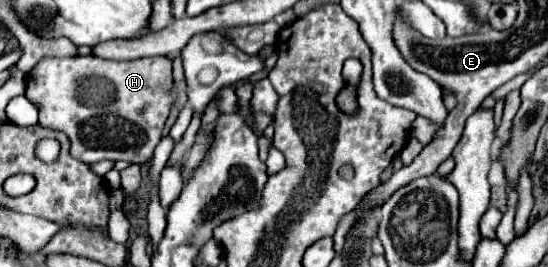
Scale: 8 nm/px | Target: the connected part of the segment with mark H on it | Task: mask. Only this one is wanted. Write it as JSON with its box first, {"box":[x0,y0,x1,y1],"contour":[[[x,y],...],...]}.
{"box":[26,57,172,163],"contour":[[[46,57],[28,75],[26,97],[40,103],[40,125],[64,131],[72,141],[74,159],[98,163],[102,159],[146,163],[158,141],[162,139],[164,123],[170,115],[172,99],[172,61],[168,57],[144,57],[134,61],[112,61],[100,57]]]}

